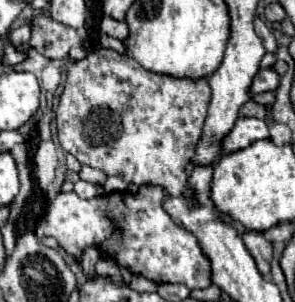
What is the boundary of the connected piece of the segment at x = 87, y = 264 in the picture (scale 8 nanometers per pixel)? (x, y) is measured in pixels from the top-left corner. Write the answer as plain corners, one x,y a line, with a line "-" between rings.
90,245
90,247
86,247
86,249
82,251
80,265
82,265
82,269
84,269
86,275
94,275
94,265
96,265
96,261
98,261
100,257
102,257
102,251
98,251
98,247
94,247
94,245

